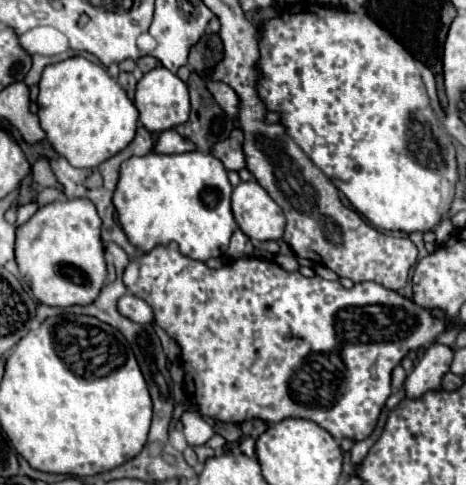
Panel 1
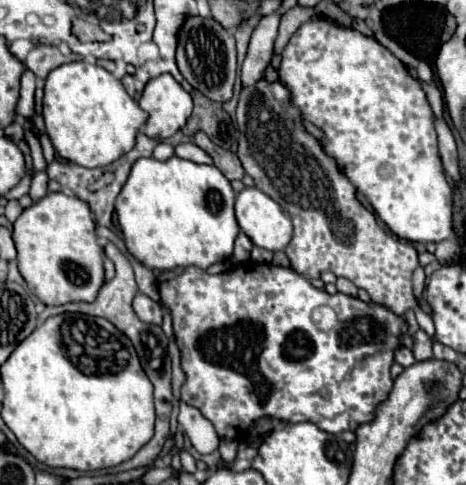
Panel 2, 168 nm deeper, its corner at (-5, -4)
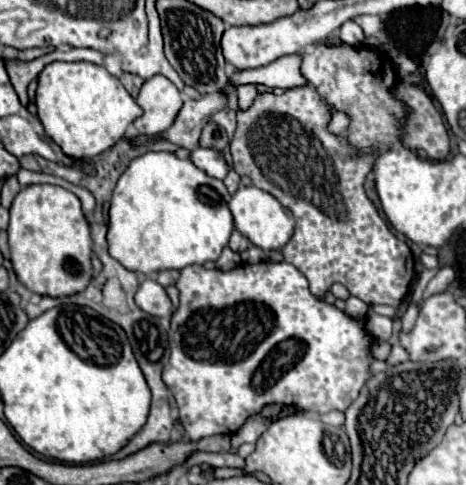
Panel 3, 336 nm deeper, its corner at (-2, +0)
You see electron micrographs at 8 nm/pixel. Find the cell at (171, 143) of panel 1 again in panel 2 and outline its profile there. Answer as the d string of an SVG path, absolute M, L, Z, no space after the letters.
M181 143L181 145L177 145L175 147L175 155L181 157L181 159L195 161L195 163L213 163L211 157L201 147L197 147L195 143Z

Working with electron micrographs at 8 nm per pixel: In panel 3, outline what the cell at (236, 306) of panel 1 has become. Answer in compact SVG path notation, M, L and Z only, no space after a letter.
M262 261L256 265L238 265L230 271L220 271L220 269L204 269L202 265L190 265L184 267L180 273L180 279L176 283L178 291L180 291L180 305L176 309L176 313L170 319L170 331L168 331L168 341L170 341L170 361L162 371L162 381L168 387L168 391L172 393L172 397L176 399L176 405L180 409L180 421L186 429L186 435L190 439L202 439L208 435L232 435L240 429L240 425L262 411L262 407L266 407L268 403L282 403L282 405L296 405L304 411L322 415L326 411L332 409L340 409L346 411L348 405L352 403L352 399L356 399L356 395L360 393L362 385L368 381L370 377L370 369L368 365L372 363L370 357L370 345L372 345L372 337L366 333L364 321L360 319L352 319L346 313L342 313L340 309L336 309L334 305L328 305L326 301L316 299L310 289L308 289L308 281L306 277L290 263L280 261L280 263L272 263L272 261Z

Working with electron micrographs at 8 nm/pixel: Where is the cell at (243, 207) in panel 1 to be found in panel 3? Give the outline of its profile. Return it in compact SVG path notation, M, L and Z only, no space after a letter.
M254 185L240 187L232 195L230 211L232 211L232 217L234 217L236 229L246 239L250 239L256 247L260 247L264 251L282 249L288 243L288 239L292 237L292 233L294 233L294 215L286 207L282 207L270 193L254 187Z

